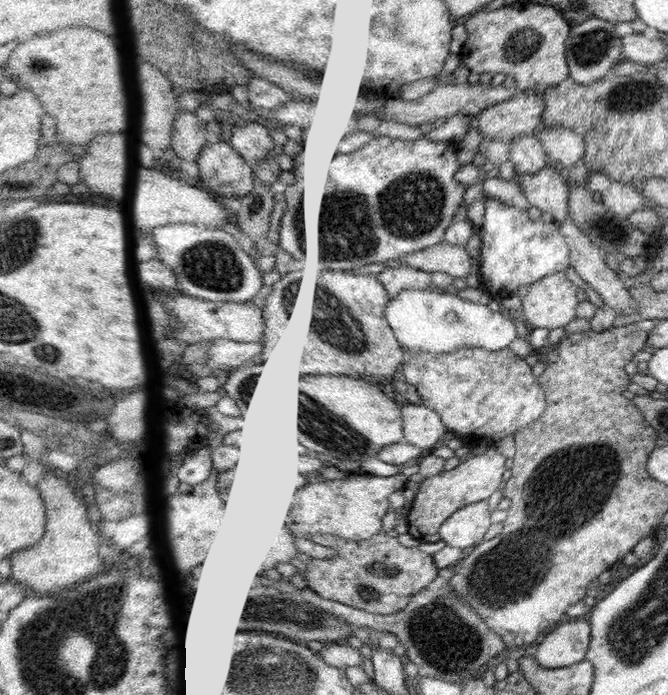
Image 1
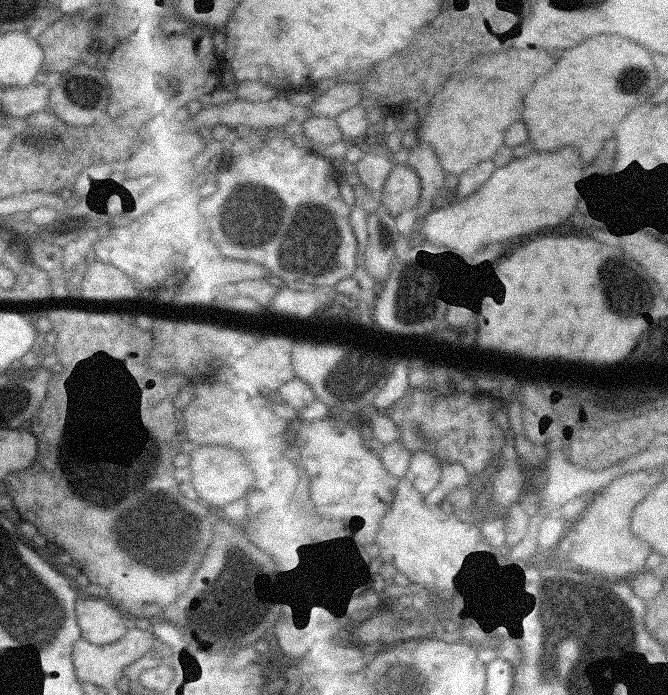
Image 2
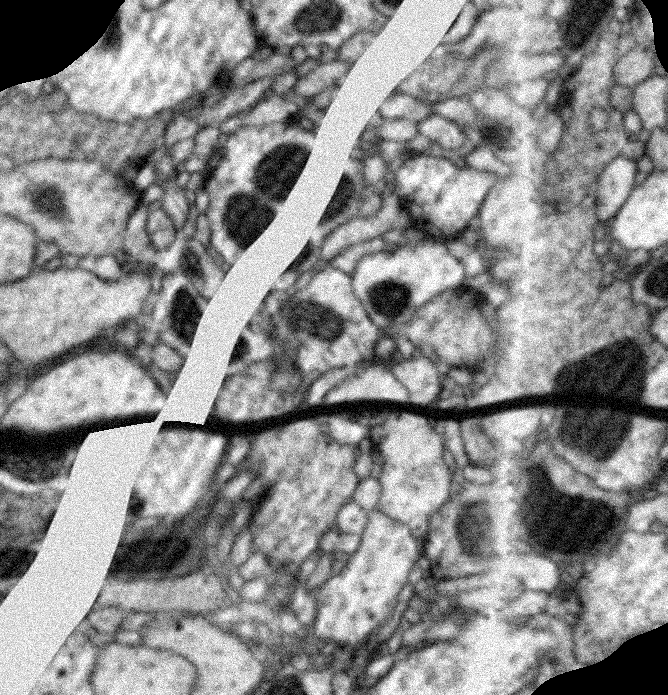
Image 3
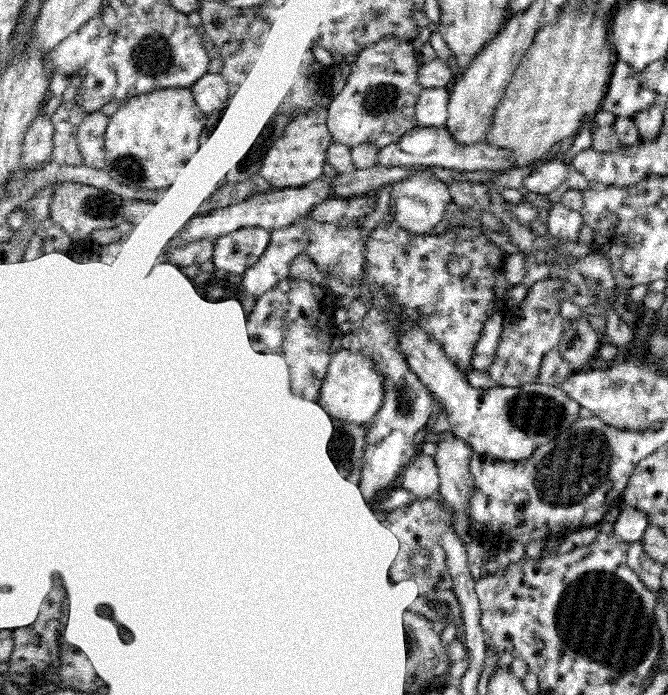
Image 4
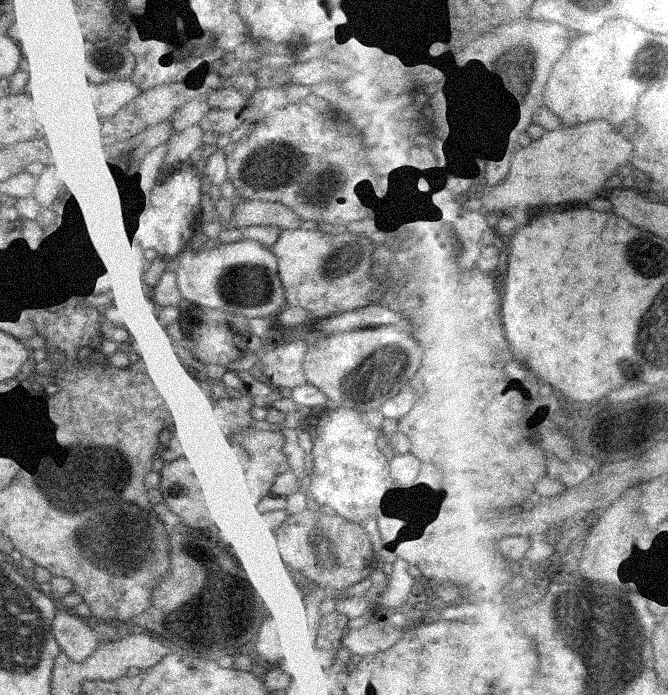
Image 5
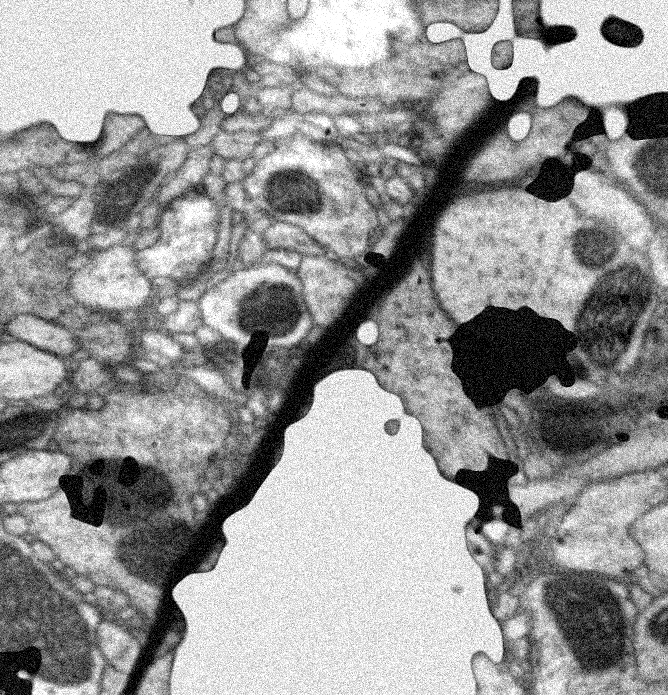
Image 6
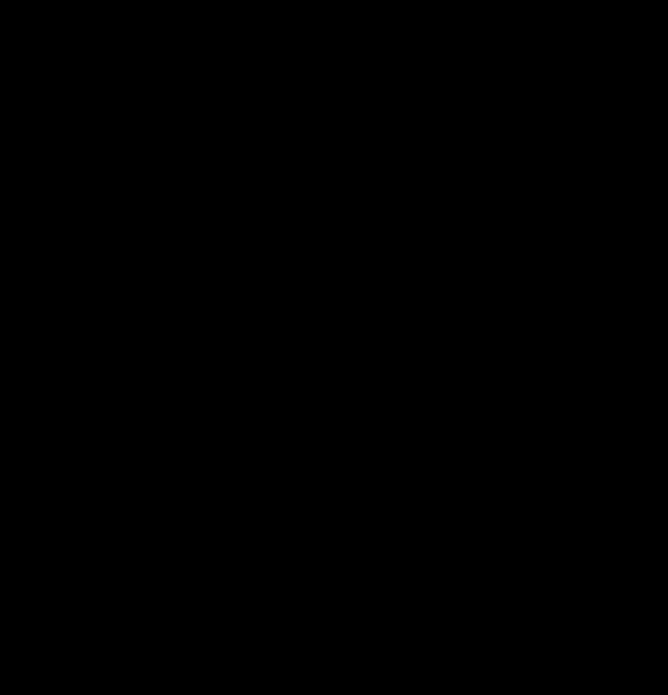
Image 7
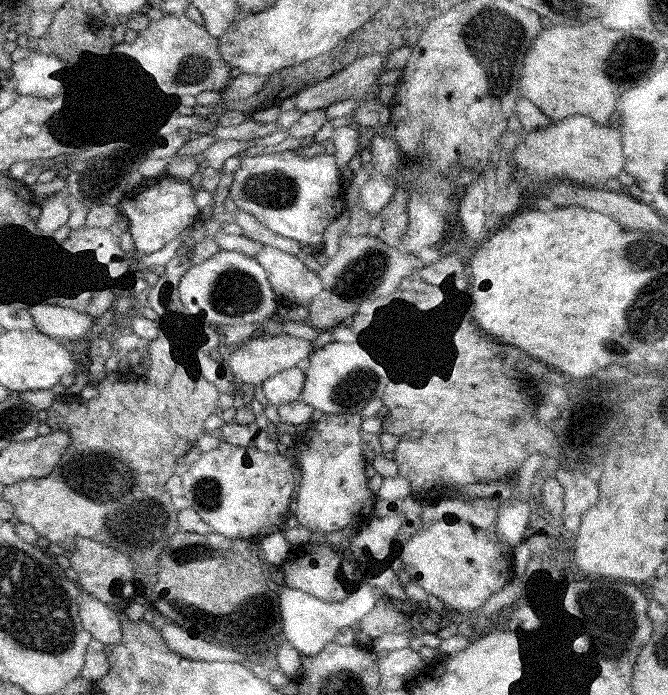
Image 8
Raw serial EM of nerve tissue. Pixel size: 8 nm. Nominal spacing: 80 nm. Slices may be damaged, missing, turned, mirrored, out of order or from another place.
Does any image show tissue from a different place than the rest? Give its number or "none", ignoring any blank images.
4

